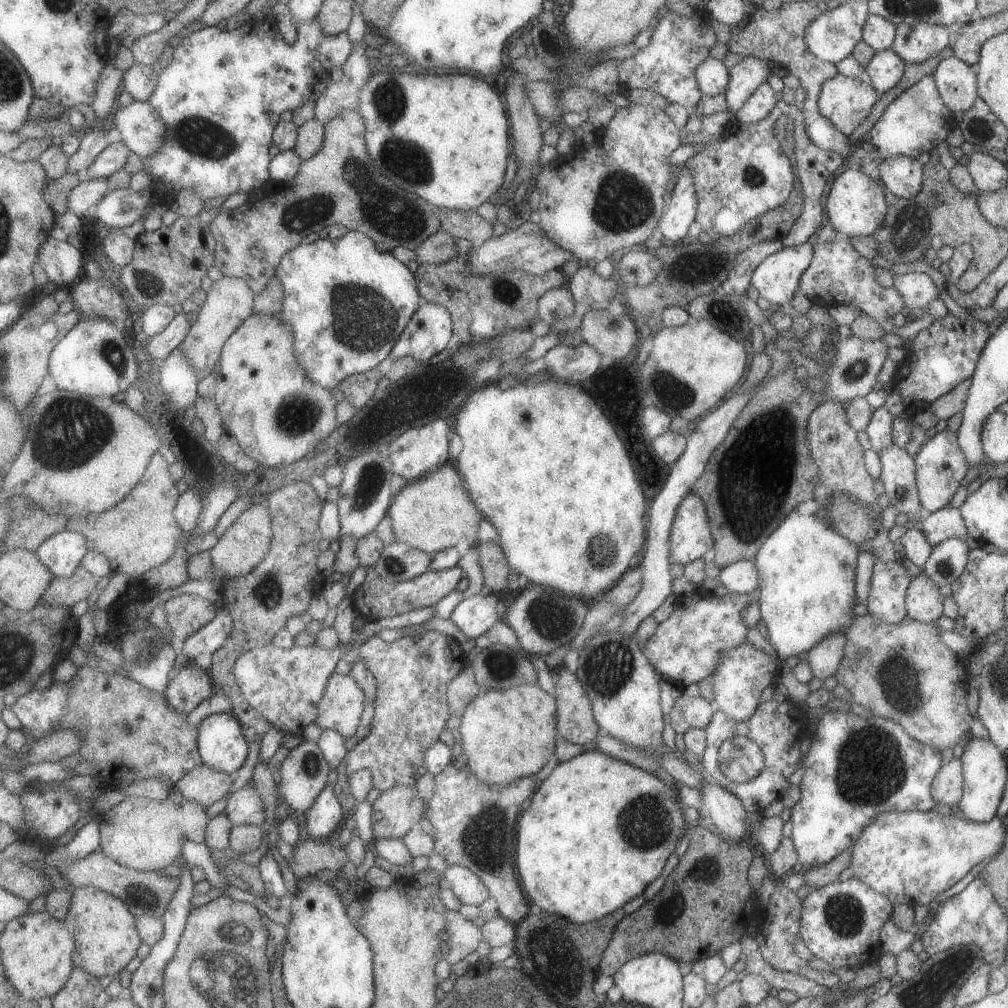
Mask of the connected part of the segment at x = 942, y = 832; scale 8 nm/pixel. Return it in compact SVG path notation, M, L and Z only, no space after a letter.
M935 808L928 811L903 811L895 812L889 811L886 813L881 813L877 815L873 820L861 830L860 835L857 837L857 840L850 846L850 859L849 859L849 868L851 869L852 876L855 879L859 879L862 883L865 883L869 888L872 888L877 894L883 895L889 902L894 905L906 904L909 906L924 905L928 907L937 894L945 892L950 886L953 886L955 882L961 880L961 877L967 874L973 866L981 862L987 856L999 852L999 847L1002 847L1004 843L1004 838L1006 835L1006 828L1001 825L1001 819L995 815L993 818L990 818L987 822L974 823L969 819L961 819L953 817L953 815L945 816L937 813Z

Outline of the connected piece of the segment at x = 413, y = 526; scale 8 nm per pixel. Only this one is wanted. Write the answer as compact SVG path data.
M442 464L432 473L411 481L395 498L389 514L393 518L393 526L397 526L395 534L399 541L426 553L454 547L461 540L465 540L469 547L478 543L476 532L481 513L469 500L459 474L449 464Z

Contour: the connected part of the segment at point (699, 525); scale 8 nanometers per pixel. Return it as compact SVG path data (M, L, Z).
M687 493L677 505L669 529L669 562L686 565L695 559L702 559L703 554L713 548L710 526L703 502L695 493Z

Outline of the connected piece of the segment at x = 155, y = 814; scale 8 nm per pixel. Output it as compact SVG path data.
M125 797L118 805L107 810L102 817L102 850L113 860L123 866L140 871L165 871L169 865L178 862L187 841L194 843L205 842L207 817L205 807L195 800L183 799L179 803L171 797L164 801L145 797Z

